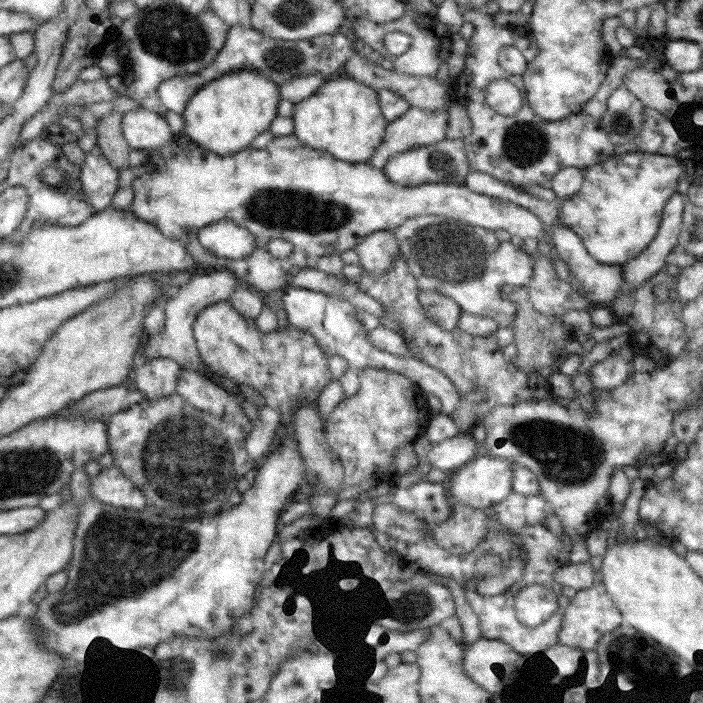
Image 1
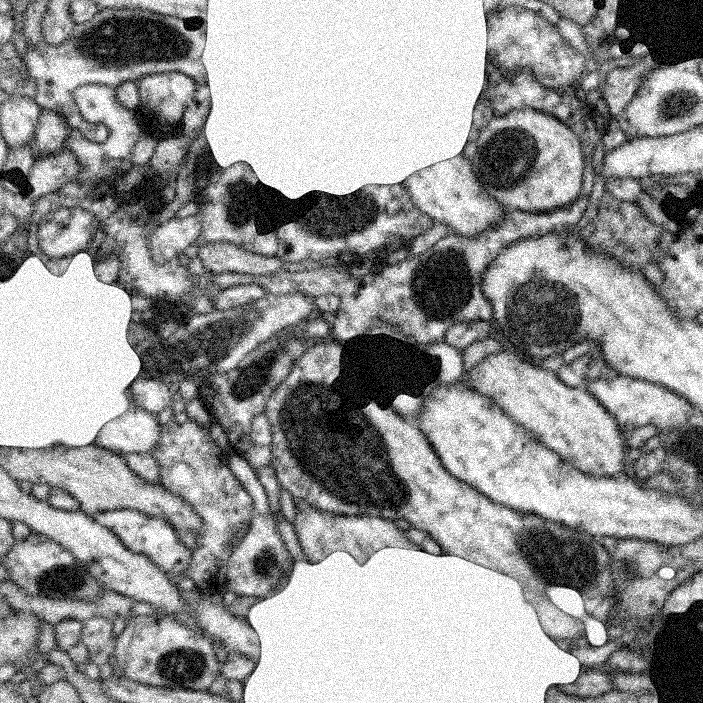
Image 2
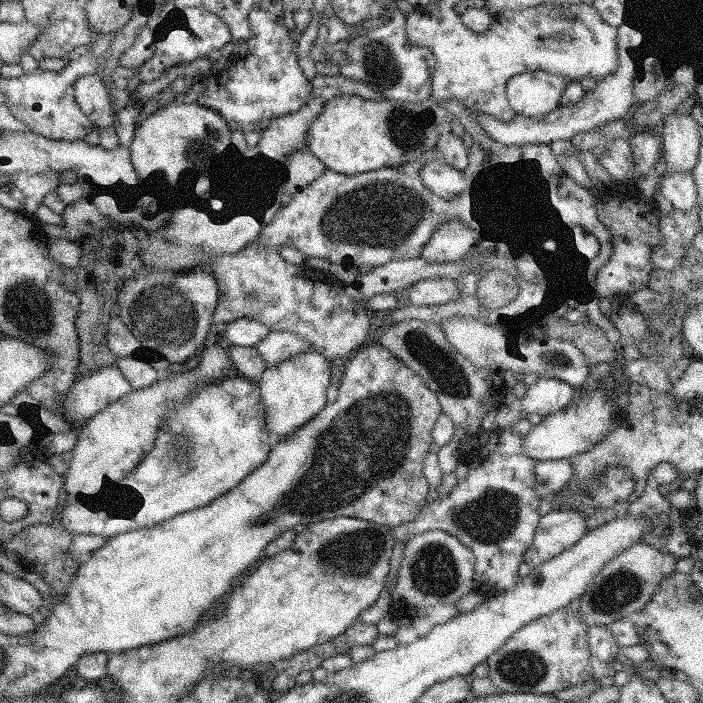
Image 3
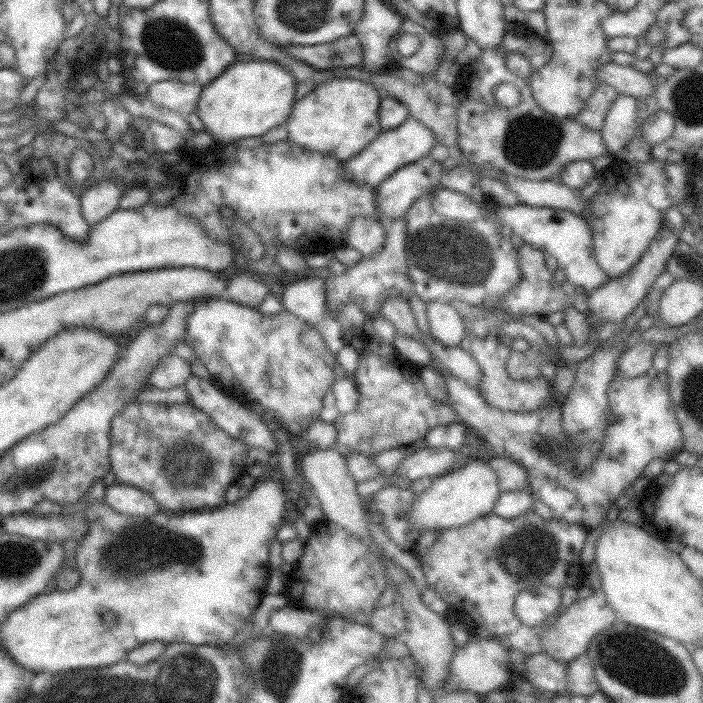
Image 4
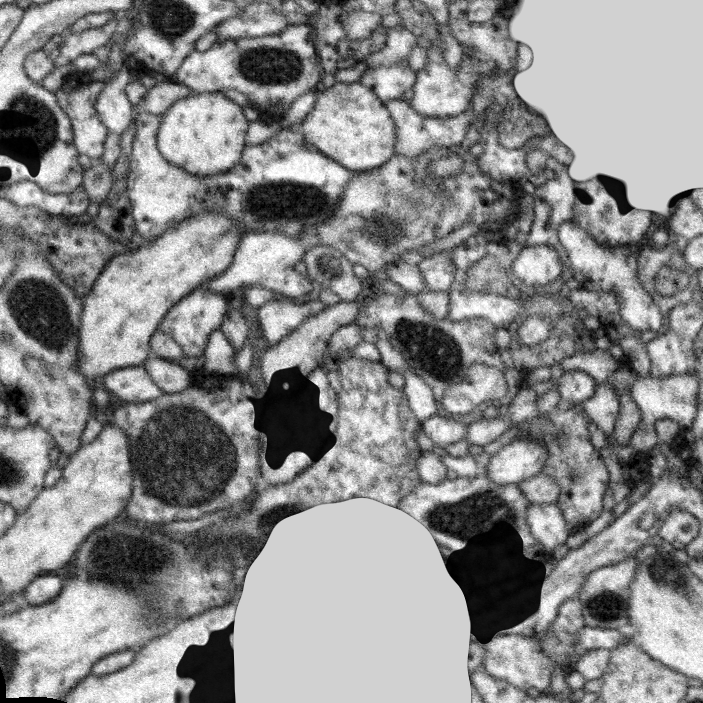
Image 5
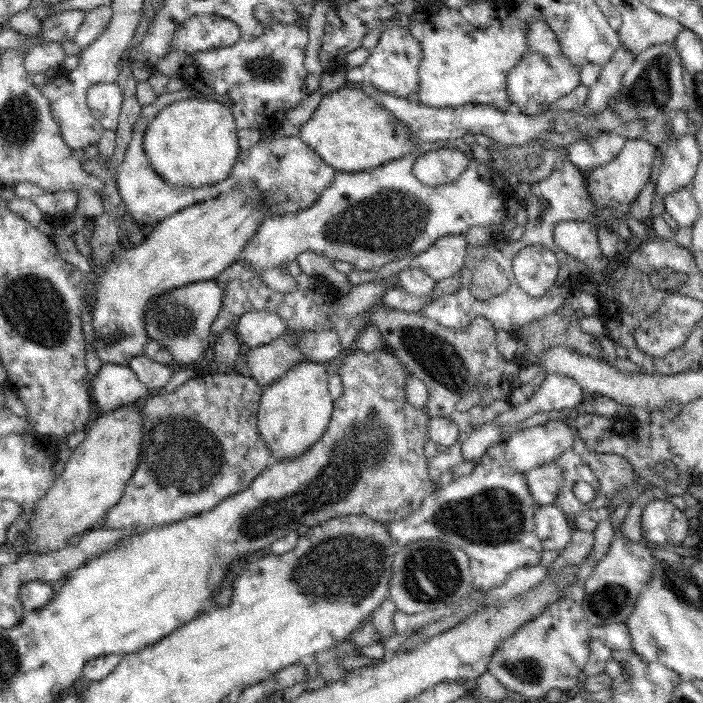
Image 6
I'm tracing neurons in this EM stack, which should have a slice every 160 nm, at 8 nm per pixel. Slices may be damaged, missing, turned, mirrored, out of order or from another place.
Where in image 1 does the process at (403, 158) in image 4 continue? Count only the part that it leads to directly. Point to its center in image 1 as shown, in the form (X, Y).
(415, 128)

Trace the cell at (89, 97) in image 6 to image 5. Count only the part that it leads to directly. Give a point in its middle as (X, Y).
(115, 112)

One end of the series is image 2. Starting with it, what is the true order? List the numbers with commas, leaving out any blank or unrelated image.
2, 3, 6, 5, 1, 4

